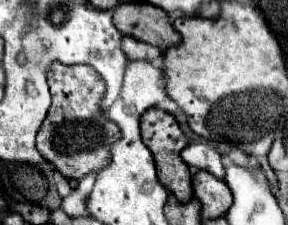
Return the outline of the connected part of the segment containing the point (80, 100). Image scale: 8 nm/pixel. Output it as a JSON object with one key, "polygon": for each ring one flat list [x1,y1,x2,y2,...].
{"polygon":[[53,62,47,80,53,104,37,134,39,154,69,180,81,180,89,172,99,172,109,162,111,144,121,136,119,128,99,110,103,82,89,66,65,66,59,62]]}

